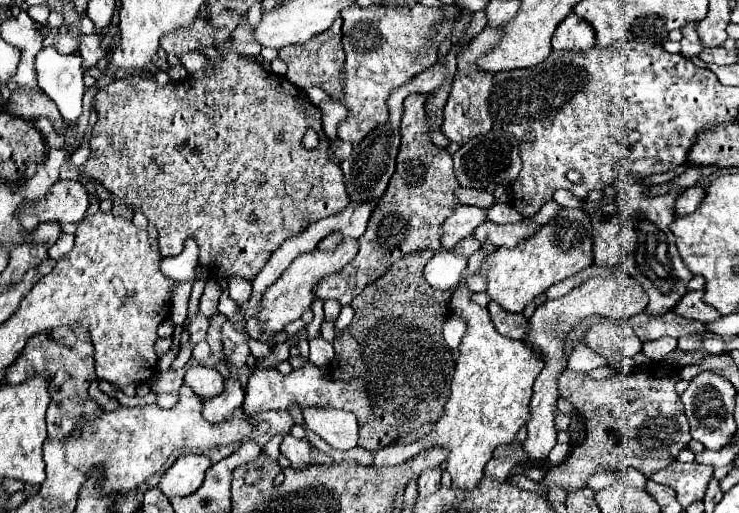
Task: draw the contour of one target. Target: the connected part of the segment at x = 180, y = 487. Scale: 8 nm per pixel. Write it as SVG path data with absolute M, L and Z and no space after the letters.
M179 455L177 461L161 475L159 489L169 497L185 497L195 493L203 479L205 471L211 467L211 461L205 455Z

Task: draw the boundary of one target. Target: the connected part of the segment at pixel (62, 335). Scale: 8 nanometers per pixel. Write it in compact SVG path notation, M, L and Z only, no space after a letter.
M65 325L65 327L37 333L27 343L27 347L17 357L17 361L7 369L5 379L10 385L17 385L23 379L31 377L33 373L47 375L51 381L51 385L49 385L51 403L47 409L47 429L49 429L51 439L53 437L59 437L59 439L67 437L73 431L79 415L89 417L89 419L101 415L99 405L95 401L91 401L87 395L87 389L89 389L91 381L97 379L97 375L95 375L95 351L93 351L91 335L85 327Z

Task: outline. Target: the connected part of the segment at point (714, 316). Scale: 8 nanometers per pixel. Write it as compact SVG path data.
M705 289L689 291L685 295L685 299L681 299L681 303L673 311L679 315L687 315L689 319L697 319L697 321L705 321L705 323L721 319L721 313L715 307L711 307L709 303L705 303L703 295L705 295Z

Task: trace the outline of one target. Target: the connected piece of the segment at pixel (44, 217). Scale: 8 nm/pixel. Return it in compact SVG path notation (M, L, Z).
M57 181L51 191L39 201L27 201L19 211L17 219L23 231L33 233L37 225L57 221L57 223L77 223L85 217L89 207L89 197L79 181Z

